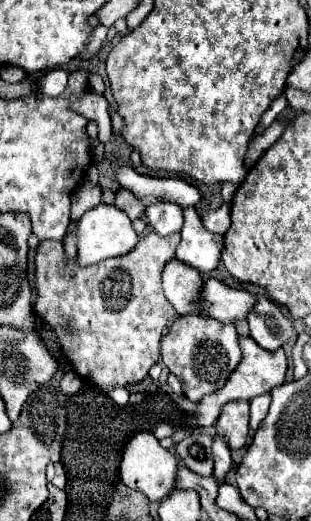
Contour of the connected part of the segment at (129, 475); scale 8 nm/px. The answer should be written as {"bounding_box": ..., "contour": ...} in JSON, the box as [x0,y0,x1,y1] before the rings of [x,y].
{"bounding_box":[120,432,176,500],"contour":[[[138,432],[124,448],[124,456],[120,462],[120,478],[128,488],[146,494],[148,500],[162,500],[174,490],[176,464],[176,456],[162,448],[152,432]]]}

